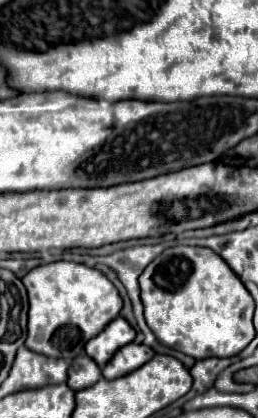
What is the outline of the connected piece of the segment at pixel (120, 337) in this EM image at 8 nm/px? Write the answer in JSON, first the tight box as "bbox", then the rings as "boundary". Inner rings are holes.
{"bbox":[85,316,135,368],"boundary":[[[119,316],[85,346],[85,352],[103,368],[119,348],[131,344],[133,340],[135,340],[135,330],[125,318]]]}

